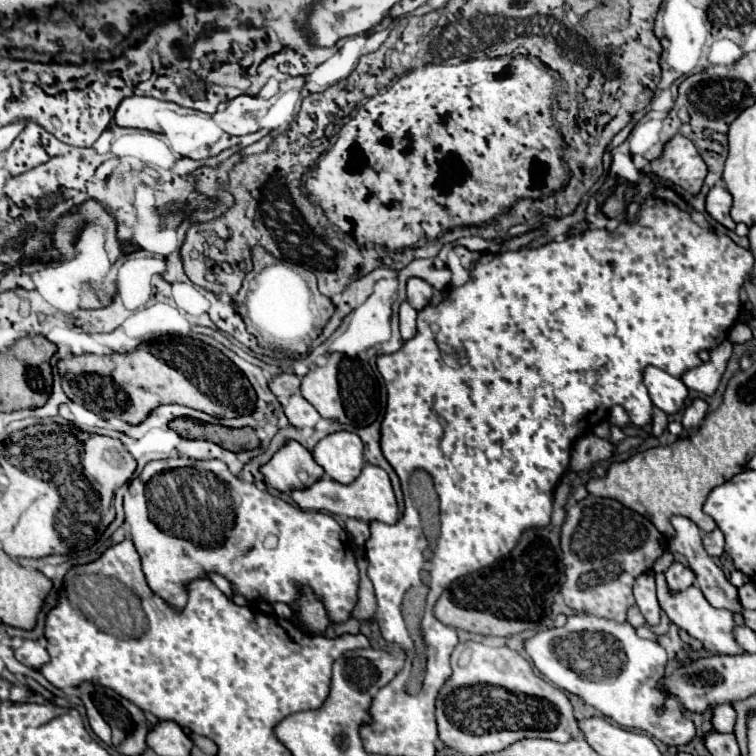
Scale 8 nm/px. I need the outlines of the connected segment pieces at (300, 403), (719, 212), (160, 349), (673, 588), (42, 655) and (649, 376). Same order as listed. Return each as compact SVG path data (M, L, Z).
M300 394L290 396L288 404L284 406L284 414L290 420L290 424L296 428L312 428L320 420L320 414L316 412L316 408Z
M718 182L718 184L708 192L706 210L708 210L710 216L712 216L714 220L718 220L722 226L734 230L736 224L734 224L734 220L730 220L730 204L732 204L730 192L726 192L724 182Z
M160 336L158 340L142 342L136 350L128 354L112 354L112 356L80 354L58 360L56 368L66 396L86 406L92 412L102 412L102 410L118 412L120 418L130 424L142 422L150 410L170 402L184 404L218 418L234 418L234 416L250 414L254 410L254 402L256 402L254 388L230 358L226 358L220 350L200 340L166 340L166 338L176 338L176 336Z
M674 562L666 570L666 580L668 580L670 592L680 592L680 590L686 590L688 586L692 586L696 582L696 576L694 576L694 572L690 572L688 566Z
M24 640L22 646L16 648L16 658L30 668L42 668L50 660L46 648L38 640Z
M648 366L644 370L644 384L652 398L652 404L658 406L666 414L676 414L688 396L688 388L682 384L680 378L662 372L662 368Z

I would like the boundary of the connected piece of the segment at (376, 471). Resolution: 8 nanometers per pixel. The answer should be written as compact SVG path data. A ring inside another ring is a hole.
M366 464L360 472L360 476L350 484L338 484L336 480L330 480L328 476L322 476L322 480L316 480L310 488L294 488L290 490L290 498L302 508L302 510L318 510L328 514L346 514L350 518L358 518L364 522L380 520L384 524L394 524L398 520L398 504L396 496L390 484L388 474L372 464Z

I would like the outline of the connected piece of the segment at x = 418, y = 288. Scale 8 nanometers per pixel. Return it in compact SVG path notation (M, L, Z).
M410 278L408 280L408 304L416 310L422 310L424 306L428 306L430 298L432 298L434 288L424 282L422 278Z

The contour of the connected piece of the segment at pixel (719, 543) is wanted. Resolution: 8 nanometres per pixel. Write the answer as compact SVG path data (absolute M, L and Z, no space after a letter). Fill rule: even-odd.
M718 528L708 532L708 534L704 534L704 548L714 558L722 556L722 552L724 552L724 536L722 536L722 532Z

